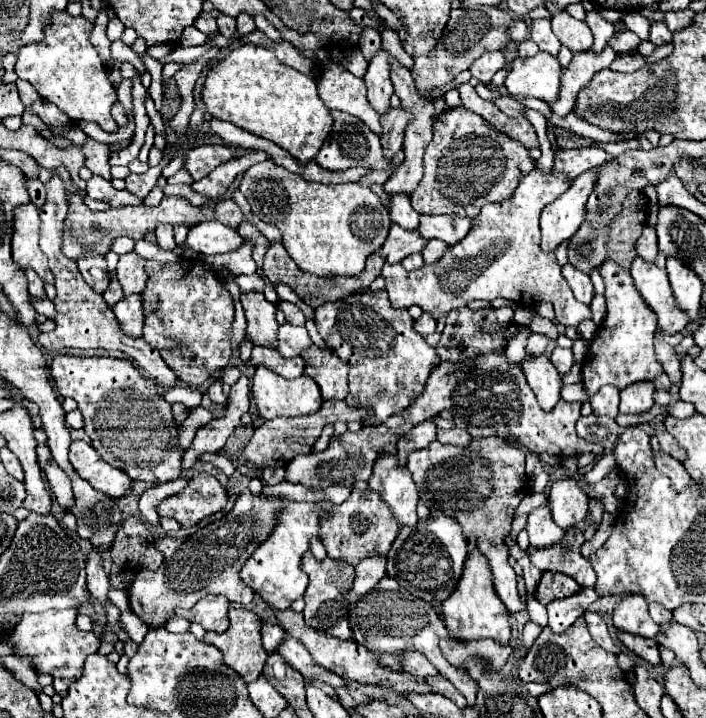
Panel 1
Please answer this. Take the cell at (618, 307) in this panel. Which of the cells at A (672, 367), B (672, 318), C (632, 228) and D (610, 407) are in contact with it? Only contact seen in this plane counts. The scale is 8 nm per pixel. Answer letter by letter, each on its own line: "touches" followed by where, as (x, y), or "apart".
A: touches (656, 355)
B: touches (644, 299)
C: touches (618, 264)
D: touches (602, 386)

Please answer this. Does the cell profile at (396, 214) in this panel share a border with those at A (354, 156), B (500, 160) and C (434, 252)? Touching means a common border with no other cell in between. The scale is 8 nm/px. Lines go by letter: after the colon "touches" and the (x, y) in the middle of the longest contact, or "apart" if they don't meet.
A: apart
B: touches (412, 205)
C: apart

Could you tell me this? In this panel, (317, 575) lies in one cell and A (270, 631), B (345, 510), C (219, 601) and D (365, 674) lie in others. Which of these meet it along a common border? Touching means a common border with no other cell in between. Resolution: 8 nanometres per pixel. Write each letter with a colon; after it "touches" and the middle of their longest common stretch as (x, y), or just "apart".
A: apart
B: touches (341, 560)
C: apart
D: touches (322, 631)

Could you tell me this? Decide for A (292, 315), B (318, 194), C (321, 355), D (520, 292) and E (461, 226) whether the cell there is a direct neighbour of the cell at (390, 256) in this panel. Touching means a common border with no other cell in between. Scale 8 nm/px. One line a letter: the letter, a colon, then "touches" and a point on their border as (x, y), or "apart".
A: apart
B: touches (384, 239)
C: apart
D: touches (393, 263)
E: touches (420, 235)

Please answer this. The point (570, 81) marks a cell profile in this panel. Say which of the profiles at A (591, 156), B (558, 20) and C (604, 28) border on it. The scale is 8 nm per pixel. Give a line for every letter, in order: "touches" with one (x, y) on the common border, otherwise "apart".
A: apart
B: touches (582, 50)
C: touches (601, 50)

